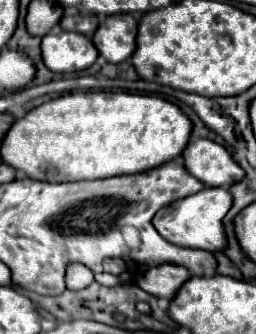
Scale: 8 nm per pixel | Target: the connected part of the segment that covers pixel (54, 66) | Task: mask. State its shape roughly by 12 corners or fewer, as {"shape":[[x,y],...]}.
{"shape":[[72,31],[42,37],[44,65],[54,73],[88,69],[94,43]]}

